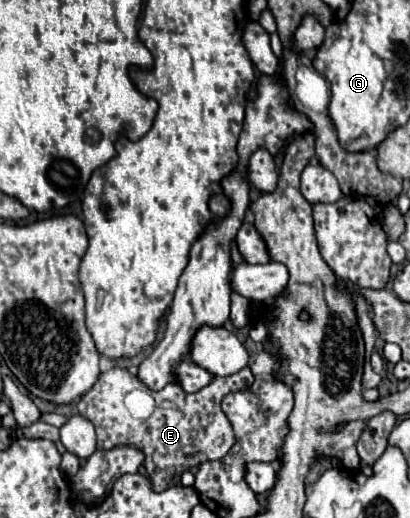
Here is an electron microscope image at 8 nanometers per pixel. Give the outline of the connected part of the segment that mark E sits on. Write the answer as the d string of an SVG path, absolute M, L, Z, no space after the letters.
M115 366L103 372L91 390L79 398L77 412L93 422L97 432L97 450L115 448L119 444L135 444L145 454L143 466L147 468L147 474L153 478L155 474L165 472L167 480L171 480L175 474L197 468L201 462L221 460L229 452L235 444L235 436L227 416L221 410L221 400L225 394L251 385L254 379L251 370L243 368L231 376L215 376L211 384L195 394L183 392L177 384L167 384L163 390L151 392L155 398L155 412L147 420L137 420L129 414L123 398L127 392L143 388L143 382L137 376L131 376L125 368Z

